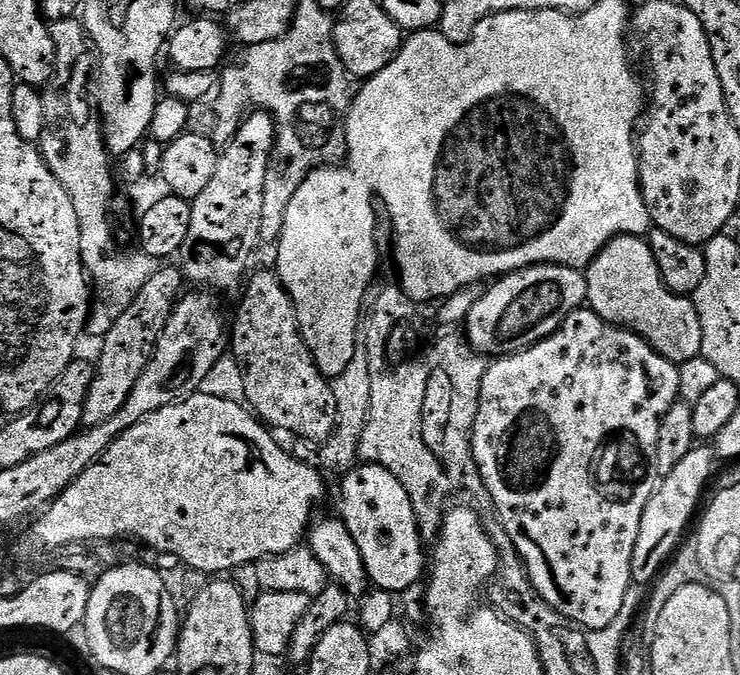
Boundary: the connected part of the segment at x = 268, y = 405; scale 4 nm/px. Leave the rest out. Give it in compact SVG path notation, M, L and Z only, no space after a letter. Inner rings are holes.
M272 270L254 272L251 273L252 281L236 308L236 321L233 319L230 324L230 352L231 355L236 355L236 360L240 363L240 376L244 379L243 399L256 419L269 429L277 433L289 432L304 440L327 442L336 428L336 403L329 377L320 373L302 338L296 307L288 297L279 276Z

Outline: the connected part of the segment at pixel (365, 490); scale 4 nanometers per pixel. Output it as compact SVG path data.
M361 463L359 467L350 469L340 484L338 516L344 521L346 530L354 534L358 550L362 550L369 581L377 588L399 594L414 587L420 575L422 580L426 572L425 541L416 524L414 506L410 506L402 482L398 482L390 470L380 464Z

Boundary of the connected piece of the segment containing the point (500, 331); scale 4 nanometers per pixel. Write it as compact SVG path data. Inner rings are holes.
M533 264L530 268L519 268L499 277L484 291L482 298L474 302L466 321L466 339L475 352L485 358L513 356L516 352L525 352L530 346L550 338L578 309L585 307L588 298L588 277L579 268L567 268L561 264Z

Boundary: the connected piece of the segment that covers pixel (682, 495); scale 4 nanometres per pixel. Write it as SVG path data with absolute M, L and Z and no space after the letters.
M697 446L692 449L674 470L667 473L657 483L656 493L646 502L646 510L642 514L642 526L638 530L638 542L634 546L632 559L633 585L651 585L659 577L662 569L669 563L670 557L681 547L686 533L689 531L688 523L693 523L697 515L696 507L700 504L700 495L712 476L712 460L714 452L711 447Z

